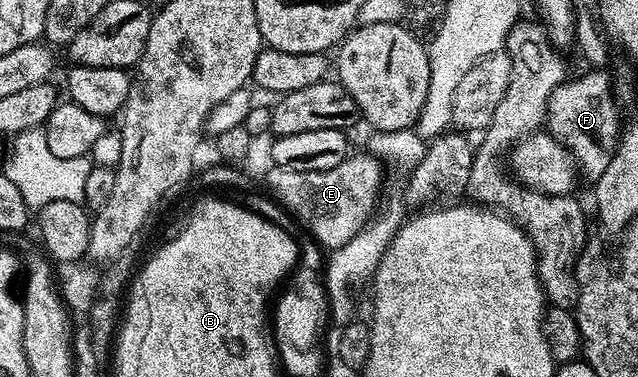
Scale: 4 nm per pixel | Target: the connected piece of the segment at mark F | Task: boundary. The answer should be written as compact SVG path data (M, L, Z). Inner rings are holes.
M589 69L577 78L569 77L554 92L548 101L547 133L563 144L576 160L579 173L596 183L606 172L606 167L616 151L622 129L622 117L616 111L618 99L614 93L614 82L603 69Z

